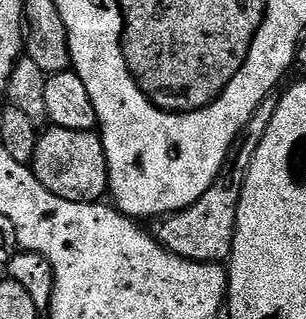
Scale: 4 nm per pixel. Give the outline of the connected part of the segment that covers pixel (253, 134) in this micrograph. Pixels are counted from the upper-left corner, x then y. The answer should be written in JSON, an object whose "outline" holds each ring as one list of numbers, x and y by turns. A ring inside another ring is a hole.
{"outline":[[278,91,270,92,265,102,257,106,253,118,249,118,241,134,237,134,227,160,223,164,223,169,220,170,213,186,209,186,209,190,205,190,205,194,201,194,201,198,197,198,193,206,171,213,160,223,163,225,160,226,159,232,157,231,157,239,170,252,186,260,196,260,202,264,230,261,237,222,237,206,241,202,243,189,243,175,247,173,253,162,253,154,257,154,257,146,261,146,261,138,265,138,265,130,269,130,269,122,273,122,273,114,277,111,279,97]]}

